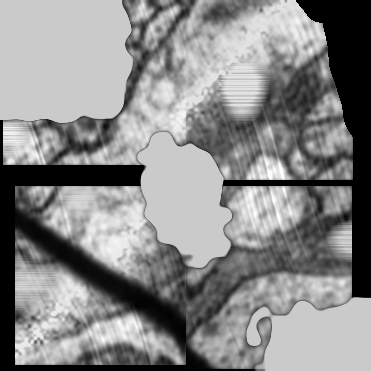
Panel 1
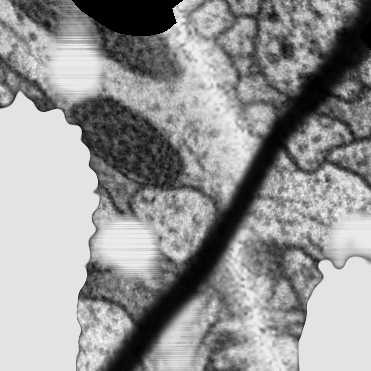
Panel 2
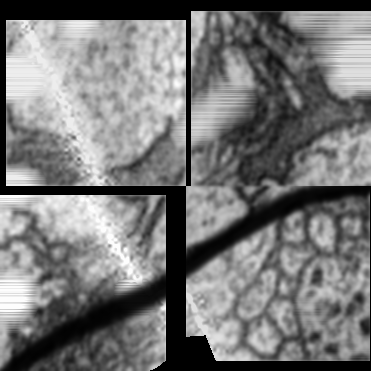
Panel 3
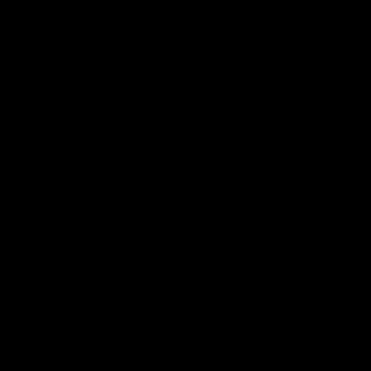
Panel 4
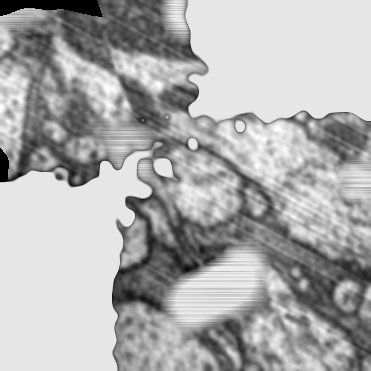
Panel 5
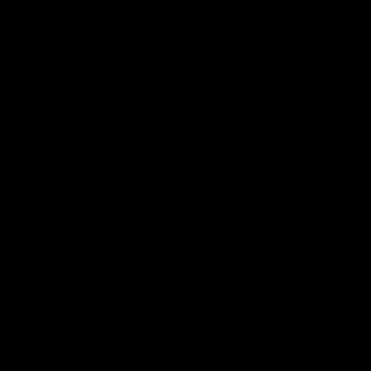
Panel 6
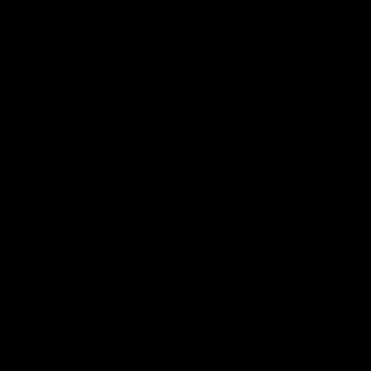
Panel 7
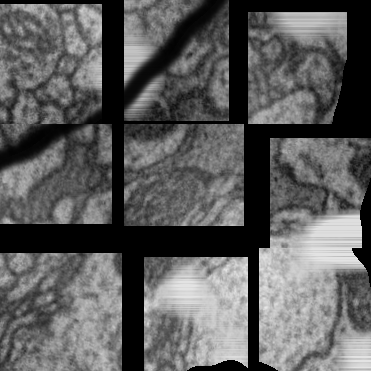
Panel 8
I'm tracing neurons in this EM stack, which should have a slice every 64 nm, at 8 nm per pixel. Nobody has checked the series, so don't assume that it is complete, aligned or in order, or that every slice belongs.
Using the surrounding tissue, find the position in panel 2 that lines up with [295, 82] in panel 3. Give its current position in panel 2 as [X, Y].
[226, 311]

